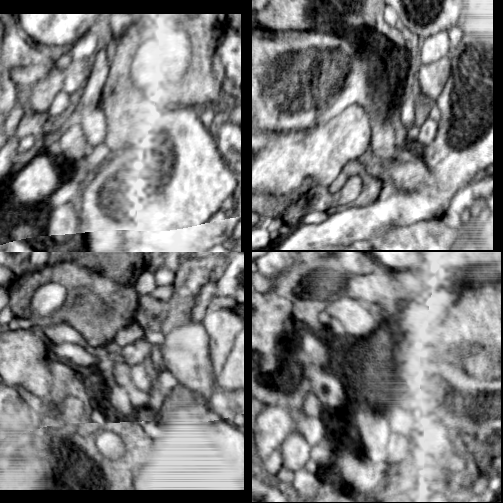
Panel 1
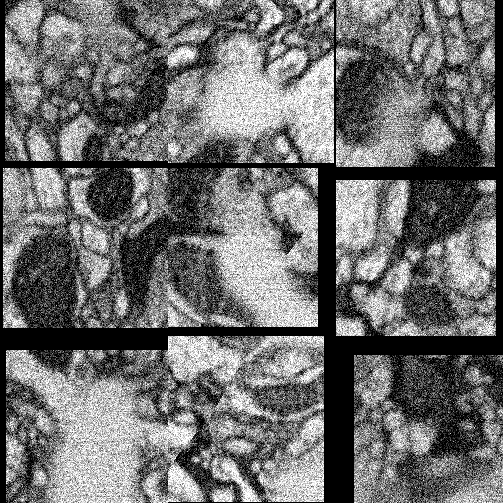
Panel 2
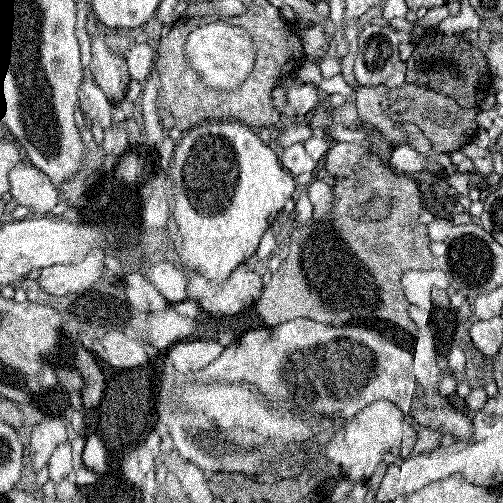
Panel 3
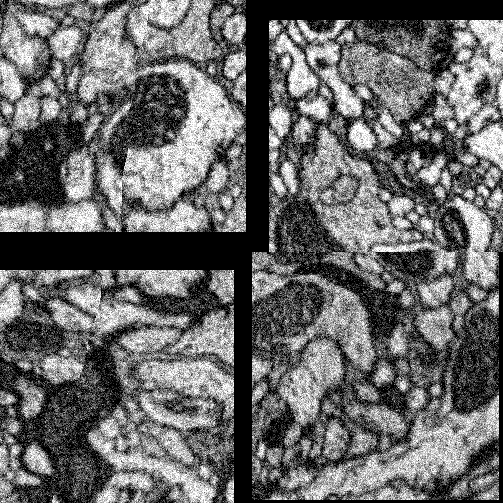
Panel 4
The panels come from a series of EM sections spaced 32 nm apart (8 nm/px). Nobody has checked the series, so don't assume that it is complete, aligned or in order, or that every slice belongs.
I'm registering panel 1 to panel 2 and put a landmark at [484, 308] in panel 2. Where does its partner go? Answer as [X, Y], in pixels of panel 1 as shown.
[264, 286]

